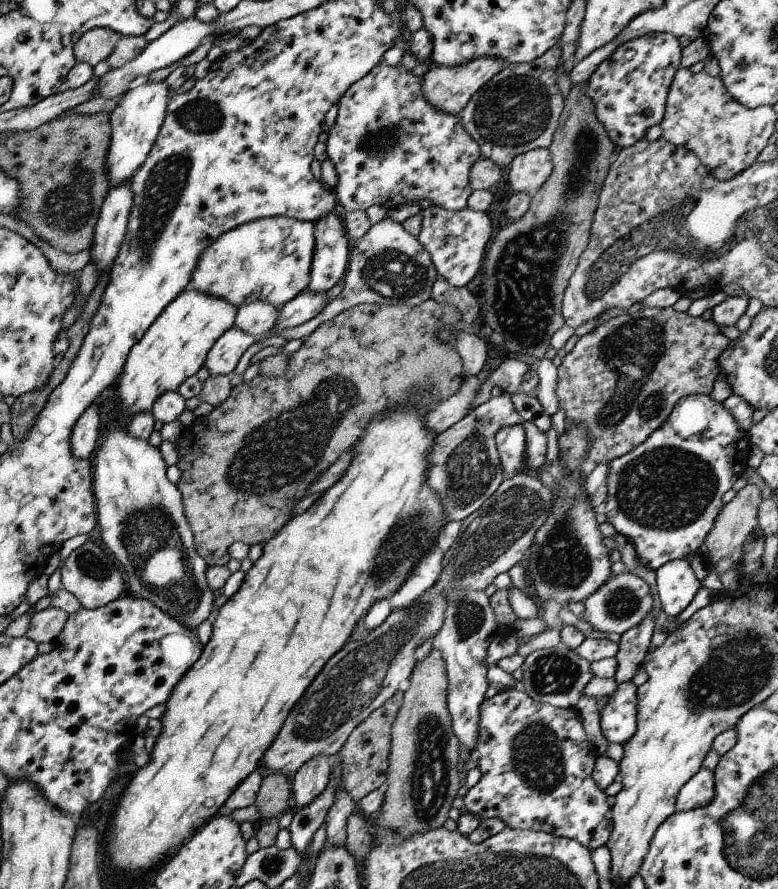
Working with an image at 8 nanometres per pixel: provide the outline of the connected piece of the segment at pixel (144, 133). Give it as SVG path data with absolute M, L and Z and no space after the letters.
M145 80L126 91L118 106L111 112L112 142L106 160L110 189L130 182L137 170L145 164L165 122L166 104L168 104L168 87L165 81L148 84Z

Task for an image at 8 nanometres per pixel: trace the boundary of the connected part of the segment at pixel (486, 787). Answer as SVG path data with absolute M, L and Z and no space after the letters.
M514 688L498 691L482 702L477 743L469 753L482 776L463 796L464 811L480 820L492 817L502 819L511 829L544 831L557 837L574 839L589 851L606 844L612 830L611 805L606 802L604 790L593 779L598 754L584 732L576 708L565 709L541 703Z

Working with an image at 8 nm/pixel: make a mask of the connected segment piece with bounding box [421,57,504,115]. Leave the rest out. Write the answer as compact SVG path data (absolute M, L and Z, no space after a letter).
M480 57L455 67L443 67L431 63L429 69L422 76L422 92L424 98L439 111L449 115L458 115L467 105L467 102L493 76L496 76L504 66L496 57Z

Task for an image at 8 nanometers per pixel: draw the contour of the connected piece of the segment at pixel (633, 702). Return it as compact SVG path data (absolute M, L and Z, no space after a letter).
M628 681L610 689L609 701L600 711L600 728L609 743L623 746L637 729L637 686Z

